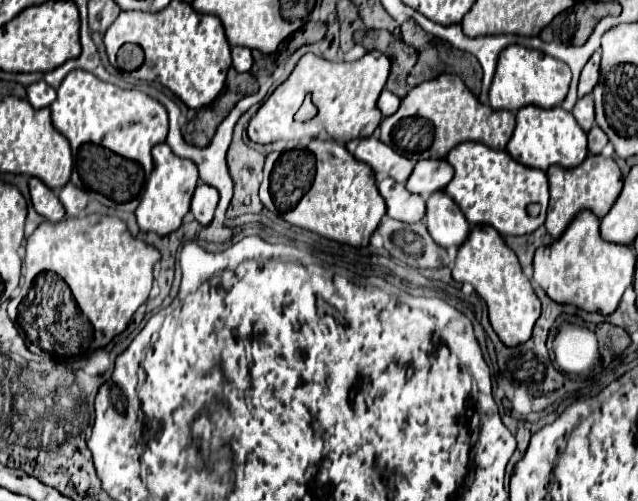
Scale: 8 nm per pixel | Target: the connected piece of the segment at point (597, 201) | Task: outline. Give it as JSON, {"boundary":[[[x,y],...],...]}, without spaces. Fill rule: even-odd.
{"boundary":[[[590,154],[580,166],[576,168],[548,168],[550,180],[550,206],[546,214],[546,230],[558,238],[572,218],[582,210],[592,210],[598,218],[604,218],[606,212],[612,208],[614,200],[622,192],[622,172],[614,158],[606,158],[602,154]]]}

